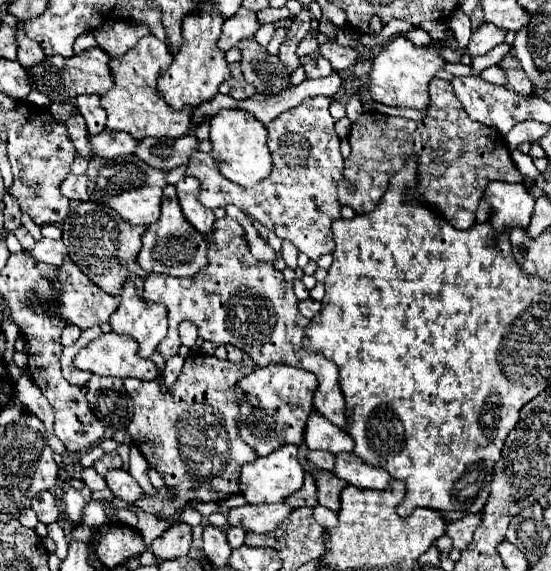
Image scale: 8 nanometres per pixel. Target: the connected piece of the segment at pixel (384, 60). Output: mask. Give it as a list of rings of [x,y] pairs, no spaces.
[[[399,35],[373,59],[373,69],[369,75],[369,95],[373,101],[391,107],[417,109],[429,107],[429,81],[445,69],[445,59],[441,47],[417,47],[407,37]]]

